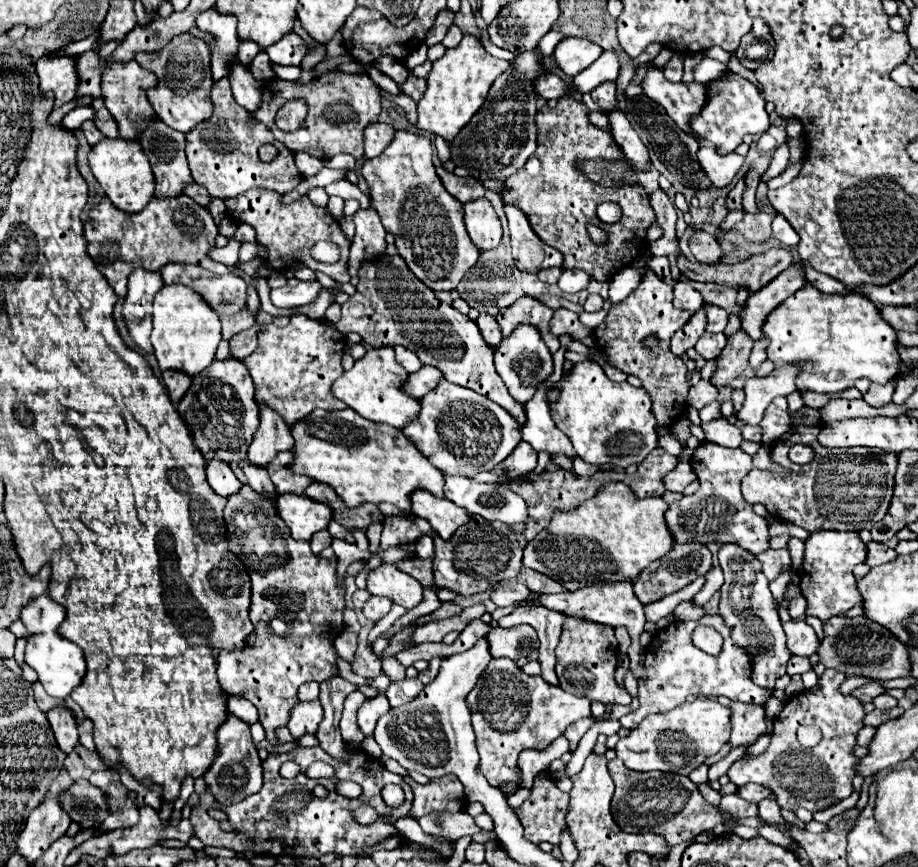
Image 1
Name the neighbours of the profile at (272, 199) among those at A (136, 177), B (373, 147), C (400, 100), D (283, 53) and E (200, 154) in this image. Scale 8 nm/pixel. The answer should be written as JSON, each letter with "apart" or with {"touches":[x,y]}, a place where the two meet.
{"A":"apart","B":"apart","C":"apart","D":"apart","E":{"touches":[254,188]}}

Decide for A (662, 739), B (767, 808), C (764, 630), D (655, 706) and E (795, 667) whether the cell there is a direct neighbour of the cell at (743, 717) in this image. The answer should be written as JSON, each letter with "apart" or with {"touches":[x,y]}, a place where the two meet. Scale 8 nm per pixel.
{"A":{"touches":[730,723]},"B":"apart","C":"apart","D":{"touches":[746,702]},"E":"apart"}

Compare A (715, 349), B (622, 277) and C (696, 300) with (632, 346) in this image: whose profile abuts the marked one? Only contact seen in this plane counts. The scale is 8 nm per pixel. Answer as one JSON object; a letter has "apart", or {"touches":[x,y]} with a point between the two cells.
{"A":"apart","B":{"touches":[631,291]},"C":{"touches":[677,307]}}

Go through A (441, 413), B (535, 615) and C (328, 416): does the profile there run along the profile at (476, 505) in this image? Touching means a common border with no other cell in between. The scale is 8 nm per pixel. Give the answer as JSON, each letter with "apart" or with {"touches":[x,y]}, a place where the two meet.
{"A":{"touches":[458,475]},"B":"apart","C":{"touches":[443,487]}}

